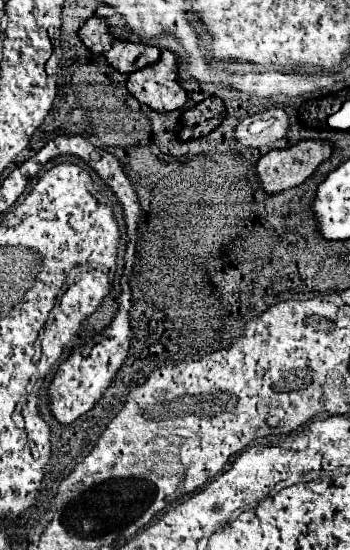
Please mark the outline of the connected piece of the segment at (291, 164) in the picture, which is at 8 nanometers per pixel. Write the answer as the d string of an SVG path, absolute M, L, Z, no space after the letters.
M299 142L287 150L271 150L257 162L259 184L263 192L271 196L295 188L329 156L331 146L327 142Z

